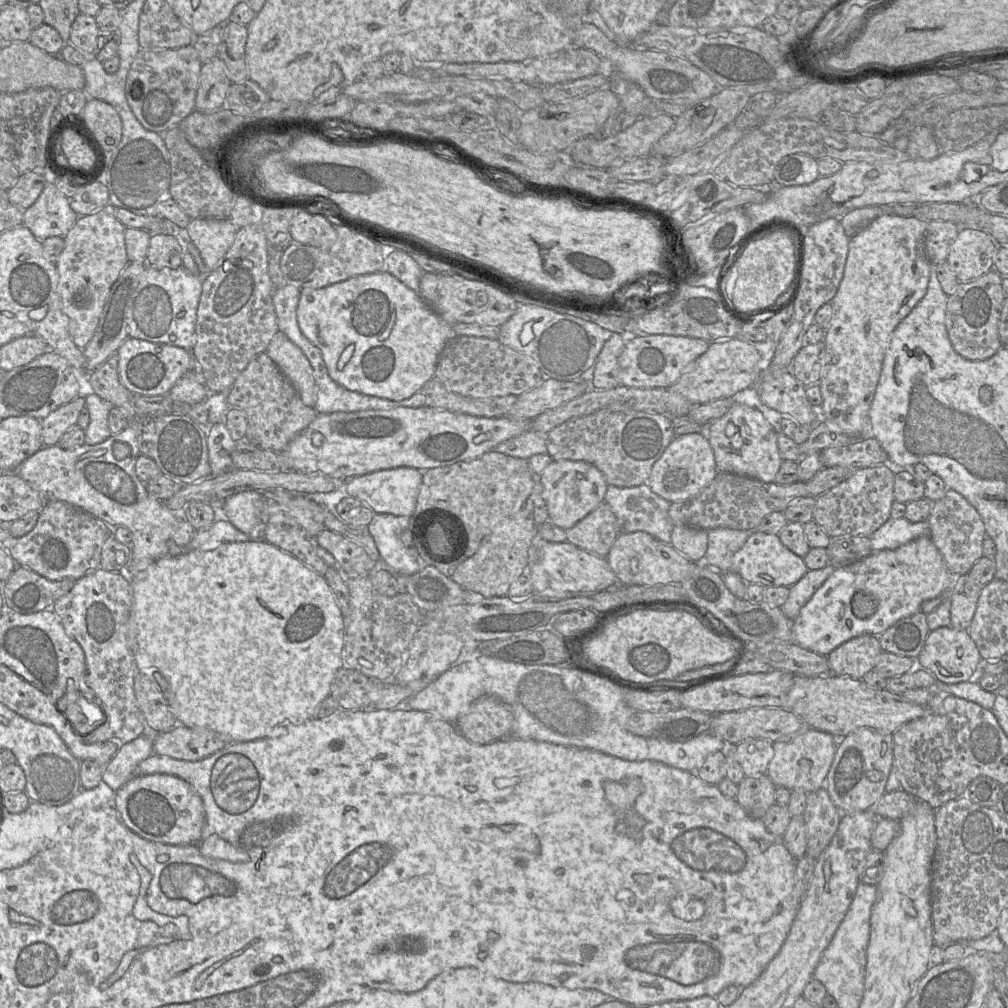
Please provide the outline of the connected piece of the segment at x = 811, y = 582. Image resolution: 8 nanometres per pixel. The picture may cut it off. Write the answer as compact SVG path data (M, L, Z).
M830 564L818 570L808 569L807 573L796 584L789 587L789 596L780 607L784 615L790 620L794 620L800 609L809 601L835 569Z

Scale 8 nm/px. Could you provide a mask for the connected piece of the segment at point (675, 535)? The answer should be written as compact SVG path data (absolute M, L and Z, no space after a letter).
M675 525L671 532L671 545L694 563L703 563L708 546L708 533L704 529Z

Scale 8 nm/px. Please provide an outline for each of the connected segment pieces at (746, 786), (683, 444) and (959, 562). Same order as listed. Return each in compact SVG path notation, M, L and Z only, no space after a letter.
M766 773L758 777L744 777L738 785L736 800L749 816L763 819L775 803L775 789Z
M694 432L675 436L654 463L646 483L655 494L672 503L697 496L717 474L718 469L709 440L704 434Z
M948 489L942 499L932 502L928 522L930 537L949 571L955 577L967 574L983 556L983 540L986 537L985 525L977 510L960 493Z

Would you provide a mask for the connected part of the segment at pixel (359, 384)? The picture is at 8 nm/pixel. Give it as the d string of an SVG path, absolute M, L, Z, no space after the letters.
M385 270L354 276L323 288L300 289L297 322L302 334L320 350L332 380L348 390L391 401L411 397L435 376L439 357L452 338L452 326L418 292Z

